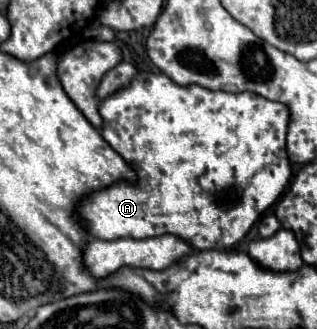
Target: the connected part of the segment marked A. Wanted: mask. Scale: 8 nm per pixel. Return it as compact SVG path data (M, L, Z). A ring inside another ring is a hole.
M138 73L124 89L100 103L104 117L102 137L136 171L136 187L116 183L82 199L78 215L88 223L88 233L98 239L148 239L172 233L192 243L194 249L228 249L236 245L258 217L272 207L290 183L292 169L286 153L290 113L284 103L268 101L256 93L210 91L200 85L176 85L164 73Z

